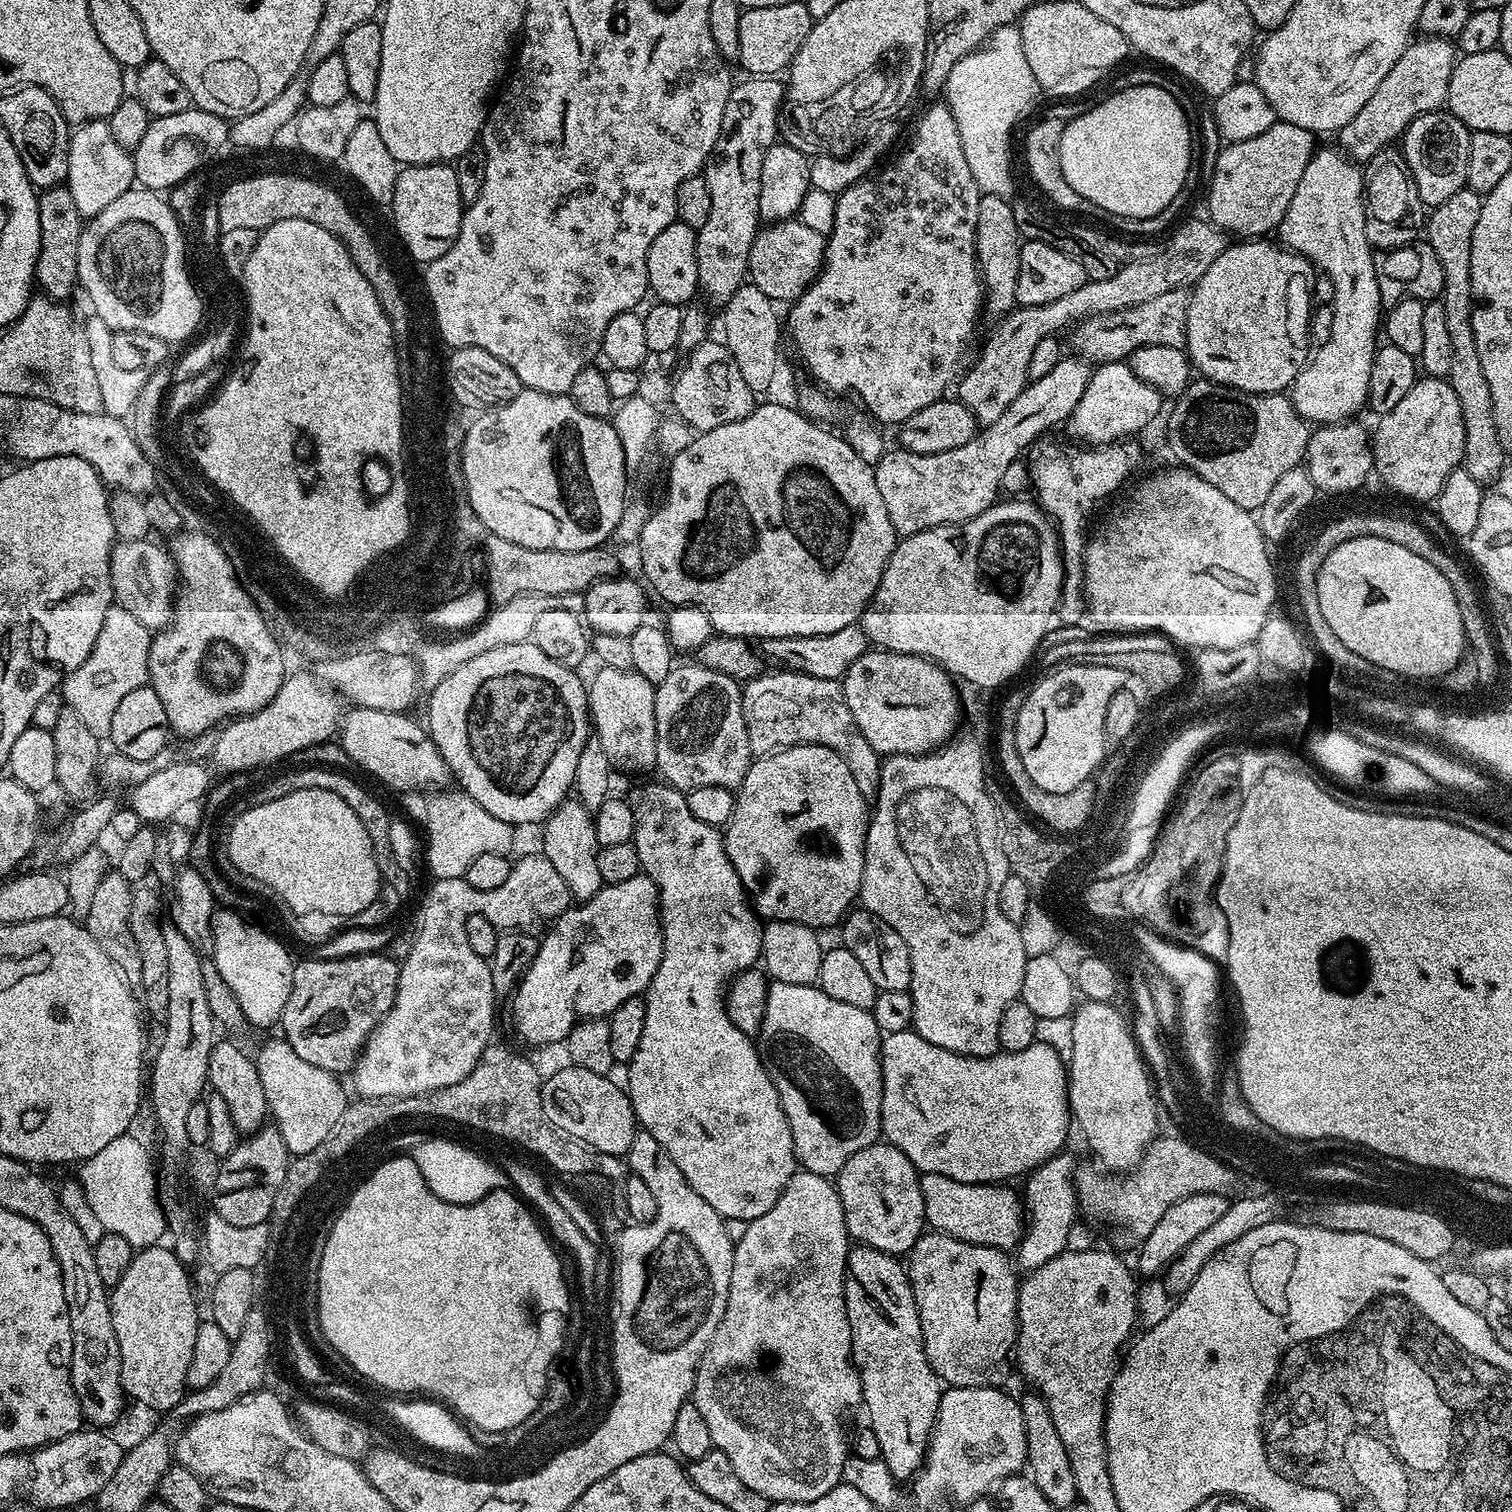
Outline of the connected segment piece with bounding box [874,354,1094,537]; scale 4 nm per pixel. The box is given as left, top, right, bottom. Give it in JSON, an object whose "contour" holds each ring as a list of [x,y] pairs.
{"contour":[[[1065,355],[1043,378],[1029,382],[1014,398],[1006,414],[998,418],[998,422],[987,425],[977,431],[976,436],[966,446],[958,446],[958,450],[946,450],[940,454],[914,454],[903,450],[885,451],[880,461],[874,466],[878,491],[882,493],[882,502],[886,502],[886,514],[890,514],[890,522],[896,527],[901,537],[912,536],[915,532],[925,532],[943,524],[963,526],[970,518],[982,514],[991,504],[997,503],[1001,495],[1000,483],[1004,475],[1012,468],[1012,463],[1020,455],[1027,453],[1055,424],[1063,425],[1074,414],[1074,406],[1082,402],[1082,394],[1086,394],[1086,386],[1092,378],[1093,365],[1079,355]]]}

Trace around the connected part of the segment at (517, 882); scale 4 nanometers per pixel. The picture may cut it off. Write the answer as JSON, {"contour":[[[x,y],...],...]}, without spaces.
{"contour":[[[531,854],[521,856],[515,861],[510,870],[510,878],[500,890],[490,890],[490,899],[483,912],[497,930],[504,932],[527,932],[535,933],[535,928],[543,929],[557,920],[563,912],[567,912],[573,903],[570,890],[558,870],[550,866],[550,862],[543,854]]]}

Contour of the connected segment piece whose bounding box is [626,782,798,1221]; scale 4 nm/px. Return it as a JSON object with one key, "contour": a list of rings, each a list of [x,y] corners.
{"contour":[[[667,782],[660,784],[640,784],[632,793],[627,793],[628,805],[634,810],[634,834],[632,843],[638,850],[640,859],[640,870],[643,875],[648,876],[654,882],[654,886],[660,895],[660,926],[664,933],[664,953],[658,962],[658,970],[650,982],[648,991],[643,993],[642,999],[646,1006],[646,1022],[642,1030],[642,1038],[638,1042],[638,1050],[634,1050],[634,1058],[628,1061],[626,1071],[628,1071],[628,1084],[626,1091],[632,1109],[636,1115],[637,1125],[643,1131],[650,1134],[650,1138],[658,1141],[658,1146],[674,1158],[678,1170],[698,1190],[699,1196],[706,1198],[710,1206],[718,1215],[723,1216],[725,1221],[732,1219],[742,1219],[745,1221],[757,1220],[778,1202],[782,1190],[790,1182],[790,1178],[798,1171],[796,1162],[796,1151],[794,1142],[790,1134],[790,1126],[786,1122],[786,1114],[782,1110],[782,1102],[774,1082],[768,1077],[768,1071],[764,1069],[764,1061],[760,1059],[760,1053],[753,1037],[742,1034],[734,1022],[730,1022],[730,1014],[724,1005],[724,998],[728,991],[728,985],[732,983],[732,978],[740,972],[753,967],[760,960],[760,947],[762,946],[761,917],[758,915],[748,891],[744,888],[744,883],[738,878],[734,866],[724,849],[724,838],[719,828],[706,826],[706,822],[698,822],[694,814],[690,814],[690,806],[686,806],[686,795],[681,789],[673,788]]]}

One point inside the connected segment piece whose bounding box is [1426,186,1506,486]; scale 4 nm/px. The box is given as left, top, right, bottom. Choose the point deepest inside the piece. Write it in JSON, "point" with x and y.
{"point":[1450,225]}

